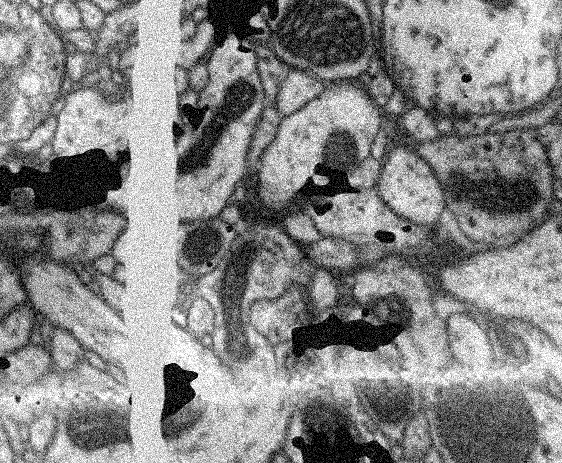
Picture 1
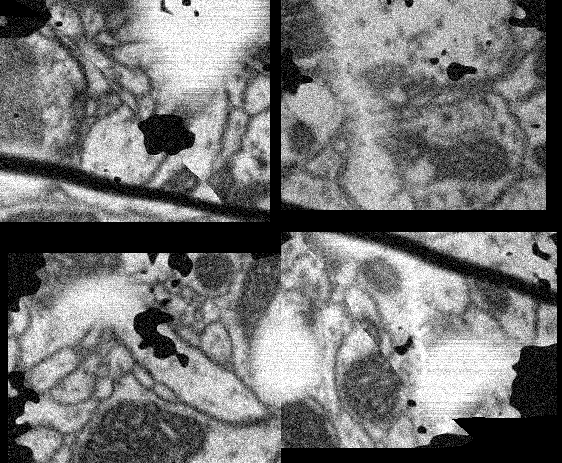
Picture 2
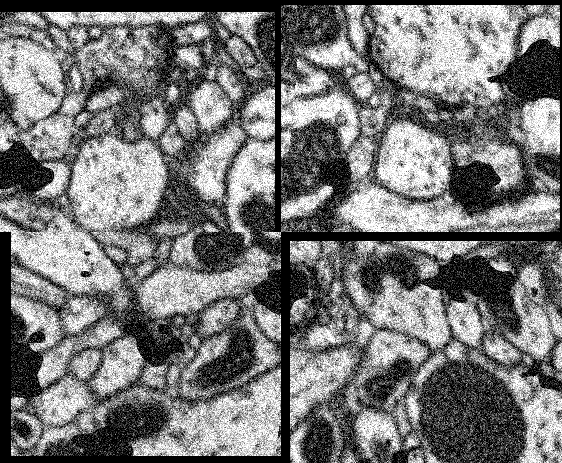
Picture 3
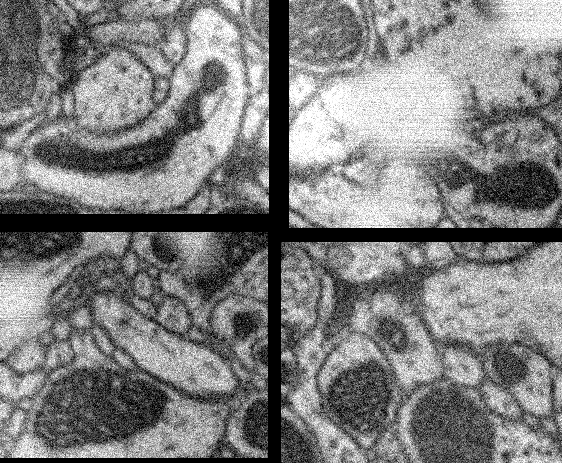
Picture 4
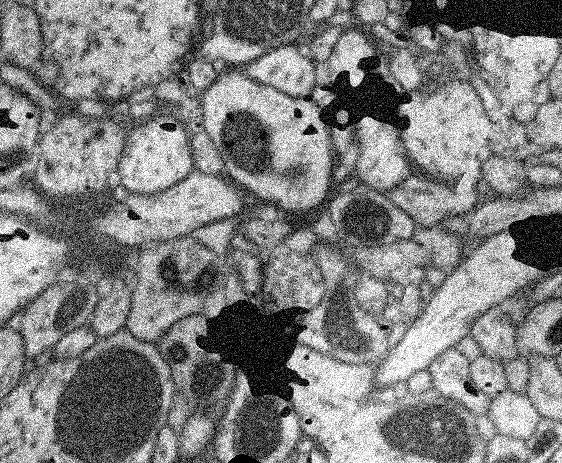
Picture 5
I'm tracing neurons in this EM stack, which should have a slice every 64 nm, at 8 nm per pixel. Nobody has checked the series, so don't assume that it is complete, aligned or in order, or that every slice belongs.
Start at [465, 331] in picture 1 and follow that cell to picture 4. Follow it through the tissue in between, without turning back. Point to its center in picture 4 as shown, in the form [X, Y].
[463, 367]

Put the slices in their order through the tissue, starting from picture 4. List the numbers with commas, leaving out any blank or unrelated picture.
4, 2, 1, 5, 3

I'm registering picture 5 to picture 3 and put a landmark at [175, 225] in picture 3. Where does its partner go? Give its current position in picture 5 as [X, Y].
[386, 181]

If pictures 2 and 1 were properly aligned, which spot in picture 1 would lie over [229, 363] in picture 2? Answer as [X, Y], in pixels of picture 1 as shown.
[211, 338]

